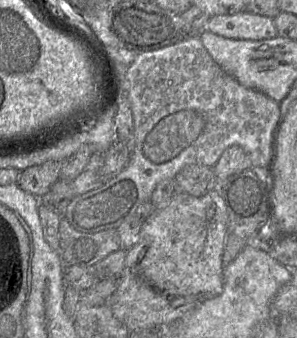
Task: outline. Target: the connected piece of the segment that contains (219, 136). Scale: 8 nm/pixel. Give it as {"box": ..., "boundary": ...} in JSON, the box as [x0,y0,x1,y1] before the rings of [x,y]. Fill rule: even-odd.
{"box":[61,35,280,233],"boundary":[[[199,35],[192,36],[191,38],[157,50],[146,51],[138,54],[132,64],[124,69],[124,73],[125,79],[127,80],[127,91],[133,116],[135,148],[128,164],[121,172],[109,179],[109,181],[100,188],[75,196],[67,206],[64,213],[61,214],[61,216],[64,216],[77,231],[83,233],[96,233],[107,229],[116,229],[126,219],[133,217],[135,211],[141,204],[150,200],[152,192],[160,182],[167,179],[174,179],[176,174],[187,165],[198,164],[213,167],[224,150],[230,146],[240,146],[248,154],[253,167],[268,166],[274,153],[274,134],[277,130],[276,125],[280,118],[280,103],[266,96],[262,92],[244,87],[235,78],[227,74],[212,59],[203,46]]]}

